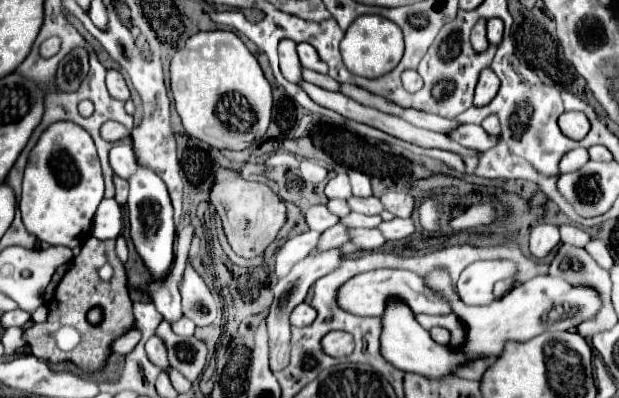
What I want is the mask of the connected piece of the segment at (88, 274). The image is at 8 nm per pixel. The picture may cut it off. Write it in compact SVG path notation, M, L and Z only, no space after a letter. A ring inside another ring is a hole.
M90 236L82 244L82 252L74 258L74 262L68 264L66 272L62 274L62 280L58 282L58 286L54 290L54 298L48 302L48 320L42 324L44 324L44 330L38 330L38 328L24 330L24 342L30 346L30 350L36 358L52 362L52 364L70 360L80 370L86 368L86 370L82 370L86 374L90 374L92 370L96 370L96 374L104 370L104 366L112 354L112 348L110 348L112 342L118 340L120 336L124 336L134 326L126 272L124 272L124 264L118 260L118 256L114 252L114 240L98 240L98 238ZM104 264L110 264L114 268L114 274L110 280L102 280L98 276L98 270ZM94 306L102 308L102 312L104 312L102 322L96 326L92 326L86 320L86 312ZM62 326L74 326L80 332L80 344L70 352L62 352L54 340L54 332Z

